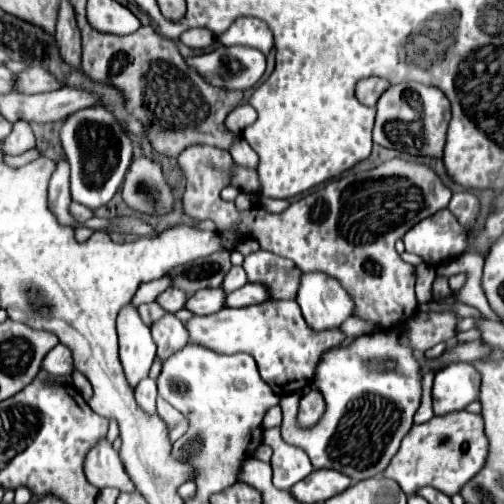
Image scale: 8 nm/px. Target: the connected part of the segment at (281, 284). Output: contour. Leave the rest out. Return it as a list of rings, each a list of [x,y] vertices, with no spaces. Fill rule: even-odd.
[[[257,250],[245,256],[243,270],[247,272],[249,282],[265,282],[271,288],[271,298],[295,298],[297,274],[301,272],[293,262],[265,250]]]

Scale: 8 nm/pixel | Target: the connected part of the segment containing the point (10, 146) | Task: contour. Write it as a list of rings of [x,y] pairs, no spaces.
[[[15,122],[13,132],[3,140],[1,152],[11,154],[11,156],[19,156],[29,150],[35,150],[35,136],[31,132],[31,126],[27,122]]]

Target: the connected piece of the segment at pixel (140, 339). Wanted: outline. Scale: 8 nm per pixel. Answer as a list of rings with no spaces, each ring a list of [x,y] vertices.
[[[133,304],[121,308],[117,316],[119,334],[119,358],[129,384],[135,388],[141,378],[149,374],[155,358],[155,342],[149,326],[141,320],[139,310]]]

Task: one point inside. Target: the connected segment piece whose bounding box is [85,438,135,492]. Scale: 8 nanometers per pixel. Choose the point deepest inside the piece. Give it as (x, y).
(103, 468)

